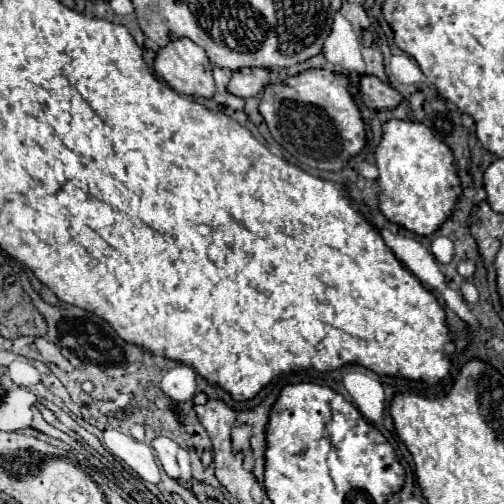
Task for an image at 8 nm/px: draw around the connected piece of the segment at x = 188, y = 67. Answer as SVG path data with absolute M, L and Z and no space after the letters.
M188 38L162 46L154 58L154 72L180 94L212 98L216 92L206 52Z

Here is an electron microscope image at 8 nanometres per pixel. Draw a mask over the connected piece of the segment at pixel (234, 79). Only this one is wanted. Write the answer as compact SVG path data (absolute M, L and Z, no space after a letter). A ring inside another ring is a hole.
M240 68L232 72L226 90L240 98L252 98L270 82L268 70L264 68Z

